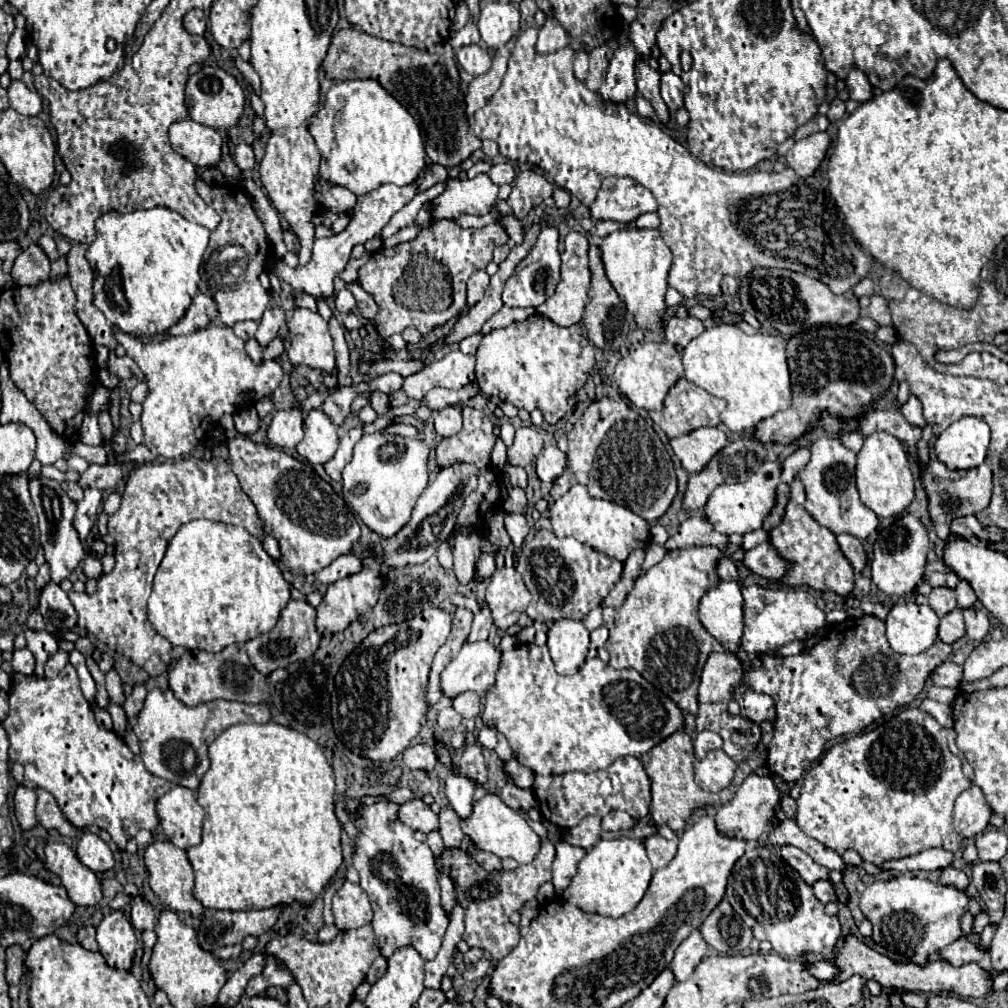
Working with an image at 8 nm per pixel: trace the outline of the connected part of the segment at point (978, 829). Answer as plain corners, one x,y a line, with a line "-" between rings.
971,786
965,792
959,794
955,802
955,814
953,814
953,826
963,838
975,838
981,834
991,818
991,808
981,792
979,786

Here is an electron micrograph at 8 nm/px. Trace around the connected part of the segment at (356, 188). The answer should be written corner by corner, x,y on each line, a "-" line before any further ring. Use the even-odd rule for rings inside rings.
371,78
369,80
343,80
343,82
335,82
331,86
331,90
327,92
327,96
325,96
325,102
323,102
323,106
319,110
319,116
315,116
315,120
311,120
311,134
313,134
313,138
317,142
319,152
321,152
321,178
327,184
331,184
331,186
343,186
343,188
351,190
355,196
363,196
363,194
367,194
367,192
371,192
371,190
375,190
375,188
379,188
381,184
387,184
387,182
397,184
397,186
413,184
423,174
423,170
427,166
427,162
425,162
427,154
425,154
423,138
421,138
421,132
419,132
419,126
417,126
415,118
405,110
405,106
399,100
395,100
377,80
371,80

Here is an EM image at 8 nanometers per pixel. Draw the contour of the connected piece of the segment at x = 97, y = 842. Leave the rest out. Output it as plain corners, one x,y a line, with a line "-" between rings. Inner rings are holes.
83,834
77,844
79,860
93,872
105,872
113,868
113,852
97,834

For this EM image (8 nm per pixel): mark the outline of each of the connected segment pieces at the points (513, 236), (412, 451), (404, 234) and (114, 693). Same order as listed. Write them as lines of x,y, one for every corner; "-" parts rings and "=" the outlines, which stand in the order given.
507,214
507,216
499,216
497,222
503,226
503,230
507,232
509,240
513,246
519,246
523,244
523,238
525,238
525,228
521,224
521,220
517,220
513,214
=
385,432
365,434
353,452
353,460
343,470
343,498
347,506
359,514
359,518
377,534
391,538
395,536
411,518
411,510
415,506
417,496
425,490
429,480
429,446
421,438
403,438
=
412,225
410,227
403,228
399,232
397,232
397,234
391,236
391,238
383,240
383,246
386,248
391,248
400,243
411,241
421,230
422,227
417,225
=
115,670
107,672
107,692
109,692
109,698
111,702
115,704
123,704
125,702
125,696
123,696
123,690
121,690
121,680
119,680
119,674

